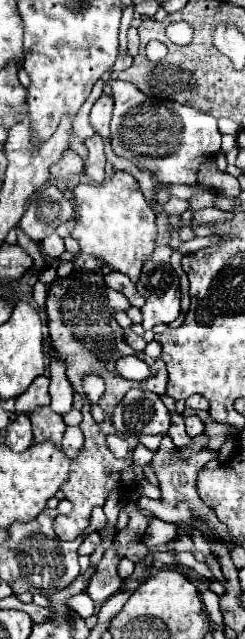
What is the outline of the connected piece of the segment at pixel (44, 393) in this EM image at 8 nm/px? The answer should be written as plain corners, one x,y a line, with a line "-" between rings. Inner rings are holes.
46,375
36,377
36,381
32,381
28,391
16,399
16,411
30,413
38,405
50,405
48,385
50,385
50,377
46,377

